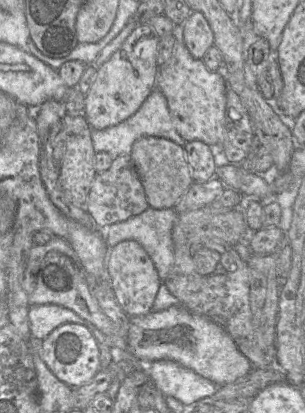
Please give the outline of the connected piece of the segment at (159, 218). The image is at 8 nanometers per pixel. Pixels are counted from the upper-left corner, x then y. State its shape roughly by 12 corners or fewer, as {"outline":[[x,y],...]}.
{"outline":[[174,208],[154,209],[111,224],[111,248],[137,241],[159,276],[152,310],[179,304],[165,285],[174,262]]}

